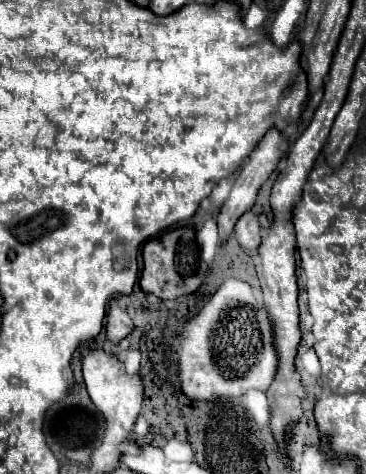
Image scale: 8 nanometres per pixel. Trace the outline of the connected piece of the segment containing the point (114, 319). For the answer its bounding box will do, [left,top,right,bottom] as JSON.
[105,299,133,345]

